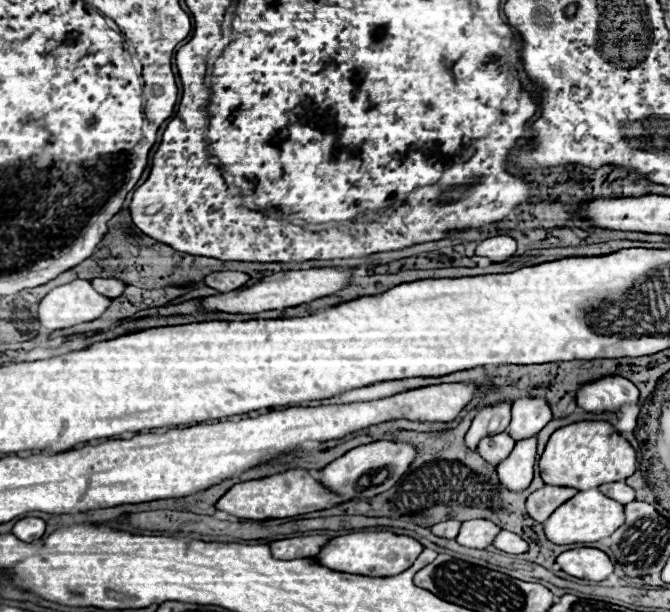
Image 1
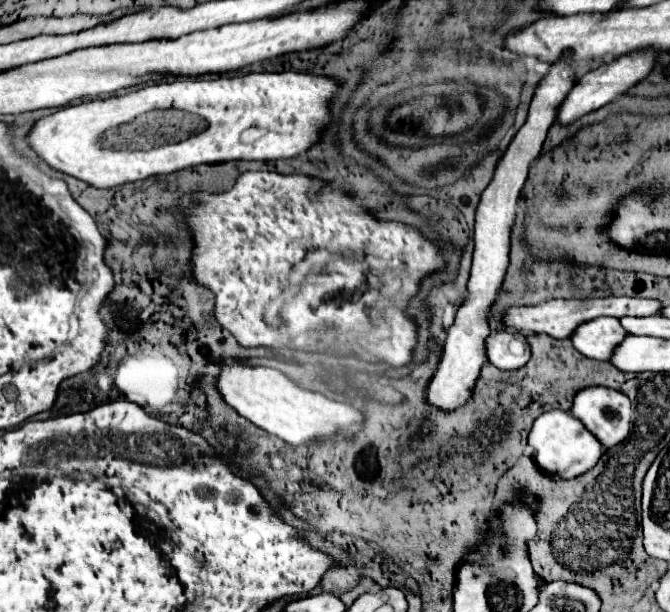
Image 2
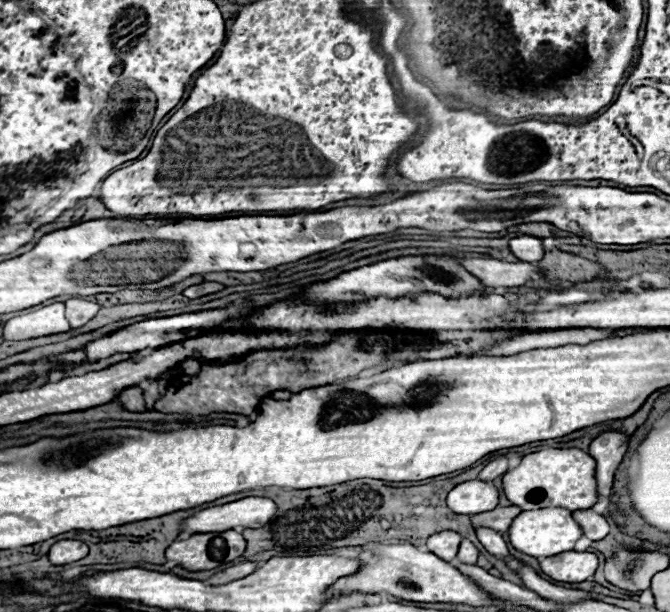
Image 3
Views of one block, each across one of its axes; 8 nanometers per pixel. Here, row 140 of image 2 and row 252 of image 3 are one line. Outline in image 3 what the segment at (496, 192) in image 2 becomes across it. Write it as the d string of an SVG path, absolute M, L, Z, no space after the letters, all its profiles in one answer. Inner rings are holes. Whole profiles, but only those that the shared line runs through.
M516 236L510 240L510 252L518 258L518 260L528 260L528 262L538 262L544 256L542 250L542 240L536 236Z

